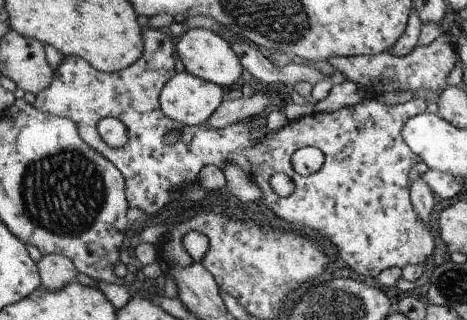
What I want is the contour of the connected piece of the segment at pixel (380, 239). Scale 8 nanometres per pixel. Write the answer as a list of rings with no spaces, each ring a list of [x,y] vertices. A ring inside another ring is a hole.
[[[146,27],[143,29],[143,43],[144,43],[144,50],[143,55],[132,63],[129,67],[122,69],[118,72],[100,72],[98,69],[95,69],[88,61],[85,61],[82,57],[79,56],[68,56],[64,59],[63,63],[56,69],[53,81],[47,86],[47,89],[40,91],[36,96],[36,101],[34,102],[34,106],[42,112],[47,112],[56,116],[63,116],[69,119],[72,119],[78,125],[78,132],[81,136],[81,139],[92,147],[96,152],[99,152],[105,159],[108,159],[119,171],[123,174],[124,182],[125,182],[125,193],[126,198],[128,201],[129,208],[139,208],[142,209],[146,215],[154,215],[155,213],[159,212],[163,206],[167,203],[172,202],[171,195],[174,189],[177,187],[181,187],[181,185],[191,184],[197,185],[198,175],[201,169],[206,165],[216,165],[221,169],[224,168],[225,164],[235,164],[237,167],[241,168],[253,181],[253,183],[257,184],[261,191],[263,192],[263,199],[264,202],[260,202],[261,204],[267,204],[267,207],[272,209],[275,212],[275,215],[280,217],[281,219],[285,219],[289,225],[293,225],[293,227],[309,227],[309,229],[315,229],[315,231],[319,231],[319,235],[323,235],[323,237],[327,237],[333,245],[335,245],[335,249],[339,251],[339,255],[341,255],[341,259],[354,269],[357,273],[361,273],[363,277],[377,277],[384,269],[388,267],[401,267],[404,268],[406,265],[412,266],[423,266],[425,260],[431,253],[433,253],[433,248],[435,244],[433,242],[433,235],[429,229],[429,224],[426,224],[424,221],[420,221],[415,213],[415,210],[412,206],[412,201],[410,198],[410,187],[409,187],[409,171],[411,171],[411,167],[419,163],[420,157],[411,151],[411,148],[407,145],[407,142],[404,140],[402,131],[403,128],[406,127],[407,120],[410,120],[412,117],[416,115],[422,114],[427,112],[427,103],[425,100],[421,98],[412,98],[412,100],[408,101],[405,104],[400,105],[386,105],[382,101],[379,102],[379,99],[370,99],[370,100],[363,100],[360,101],[358,104],[347,106],[337,111],[327,113],[317,113],[314,112],[313,115],[308,115],[298,119],[297,121],[289,122],[288,125],[281,128],[278,132],[276,131],[267,131],[267,128],[259,128],[255,129],[255,131],[251,132],[248,128],[249,121],[245,122],[237,122],[236,124],[224,127],[224,128],[210,128],[206,123],[196,126],[186,126],[181,122],[176,122],[169,119],[160,108],[160,93],[163,89],[163,86],[176,74],[175,72],[175,53],[173,52],[173,36],[170,35],[168,30],[166,29],[155,29],[151,27]],[[103,118],[117,118],[120,119],[125,127],[128,129],[128,142],[122,148],[112,148],[108,146],[104,141],[103,138],[100,136],[98,132],[97,125],[99,121]],[[172,129],[179,129],[181,133],[181,139],[177,141],[174,145],[167,145],[165,143],[164,137],[171,131]],[[313,146],[317,149],[320,149],[325,154],[325,163],[323,167],[319,169],[318,172],[315,172],[312,175],[302,176],[299,175],[292,166],[292,155],[298,149],[302,147]],[[274,173],[285,173],[289,179],[294,183],[294,191],[287,197],[279,196],[272,188],[271,184],[269,184],[269,179],[271,179],[271,175]]]

